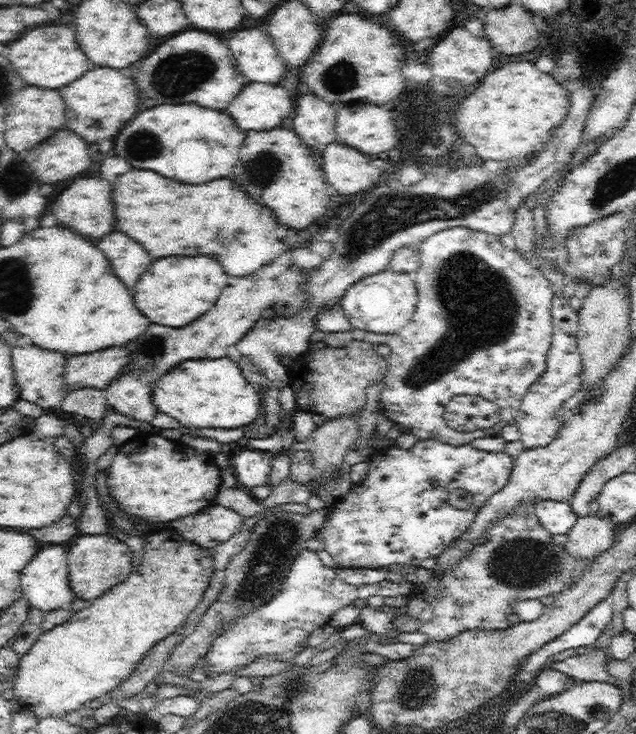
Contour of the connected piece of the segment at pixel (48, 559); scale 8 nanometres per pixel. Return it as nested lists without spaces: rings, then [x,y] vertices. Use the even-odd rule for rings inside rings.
[[[70,542],[66,543],[39,543],[34,551],[32,560],[20,572],[20,585],[29,604],[42,610],[49,611],[57,608],[71,607],[76,599],[68,587],[68,556]],[[42,544],[42,546],[40,546]]]

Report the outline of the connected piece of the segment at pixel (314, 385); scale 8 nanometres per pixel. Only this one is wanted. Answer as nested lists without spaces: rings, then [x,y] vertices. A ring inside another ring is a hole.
[[[355,338],[345,346],[325,345],[306,349],[293,358],[287,367],[290,387],[298,408],[323,414],[328,418],[362,409],[368,388],[380,384],[389,372],[389,358],[380,354],[373,344]]]

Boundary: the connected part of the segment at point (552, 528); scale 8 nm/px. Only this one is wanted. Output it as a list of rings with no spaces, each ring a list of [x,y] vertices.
[[[542,500],[533,506],[535,515],[548,534],[568,534],[574,526],[577,516],[567,502],[557,500]]]

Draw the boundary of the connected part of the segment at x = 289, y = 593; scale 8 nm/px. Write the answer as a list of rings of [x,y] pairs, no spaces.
[[[310,549],[302,550],[281,592],[278,592],[267,606],[252,612],[247,618],[238,620],[235,628],[226,632],[218,641],[214,641],[205,656],[212,663],[214,675],[244,666],[258,656],[272,656],[286,662],[301,652],[309,634],[326,625],[332,614],[340,608],[351,606],[356,599],[366,602],[374,595],[383,598],[396,596],[409,591],[410,586],[410,583],[394,584],[387,580],[372,584],[349,584],[336,574],[334,568],[324,566],[316,552]]]

